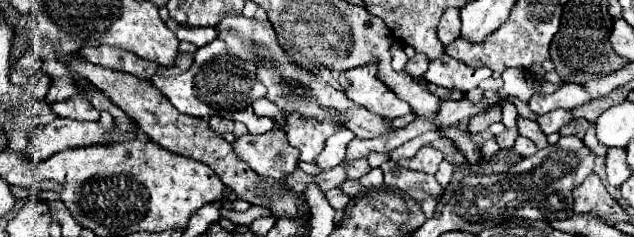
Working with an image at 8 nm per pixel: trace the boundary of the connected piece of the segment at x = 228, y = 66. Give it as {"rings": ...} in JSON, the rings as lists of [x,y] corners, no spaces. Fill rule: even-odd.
{"rings":[[[215,39],[195,51],[195,61],[187,73],[177,77],[153,77],[153,85],[171,101],[171,105],[191,117],[225,117],[231,121],[241,121],[247,125],[249,133],[263,135],[275,125],[267,117],[255,117],[253,101],[263,99],[267,89],[255,79],[255,63],[243,61],[229,53],[225,41]]]}

